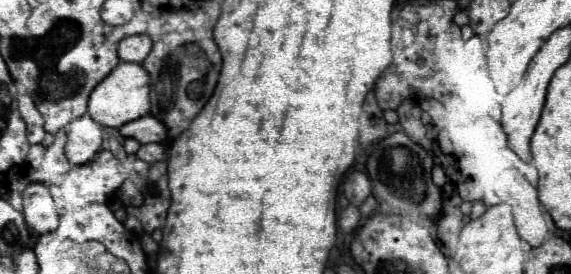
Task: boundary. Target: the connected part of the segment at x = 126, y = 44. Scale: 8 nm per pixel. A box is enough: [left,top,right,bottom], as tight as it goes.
[116,34,152,64]

